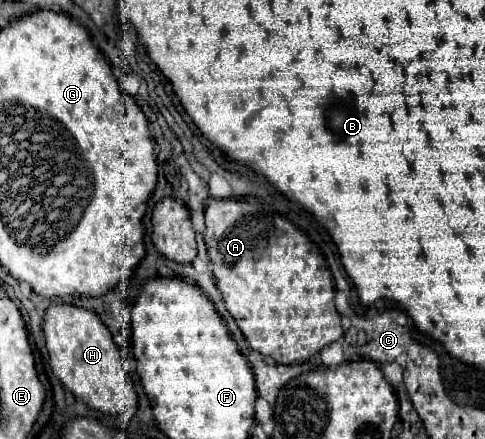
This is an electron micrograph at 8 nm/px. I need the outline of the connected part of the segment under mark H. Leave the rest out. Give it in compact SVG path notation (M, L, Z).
M52 303L42 323L49 364L57 379L72 393L74 402L82 400L88 407L119 416L128 422L136 412L136 392L128 375L119 347L100 317L84 307Z

